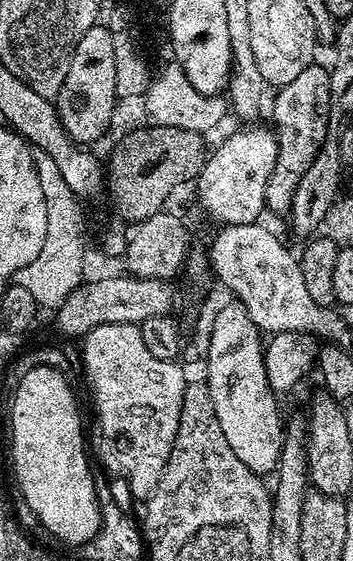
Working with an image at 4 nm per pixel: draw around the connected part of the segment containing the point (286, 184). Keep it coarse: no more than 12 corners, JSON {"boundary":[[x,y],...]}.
{"boundary":[[301,71],[271,98],[278,159],[267,212],[287,214],[328,138],[331,72]]}

